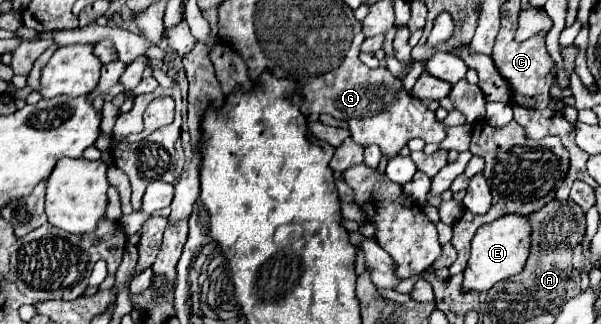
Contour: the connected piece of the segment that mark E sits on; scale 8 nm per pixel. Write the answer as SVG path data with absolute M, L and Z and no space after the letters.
M512 213L488 225L482 225L472 239L472 253L464 269L462 287L472 291L488 291L494 283L520 273L524 269L526 259L530 257L530 239L532 239L532 225L526 215Z

